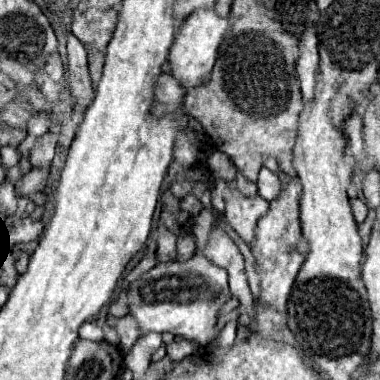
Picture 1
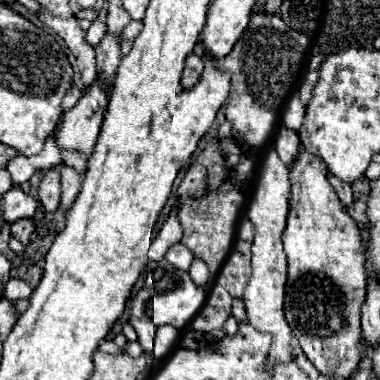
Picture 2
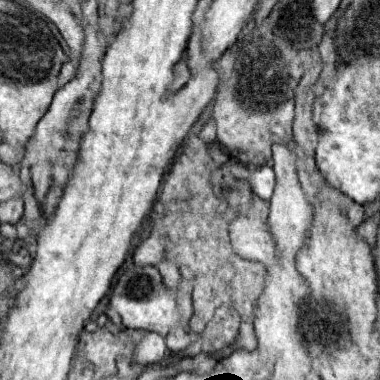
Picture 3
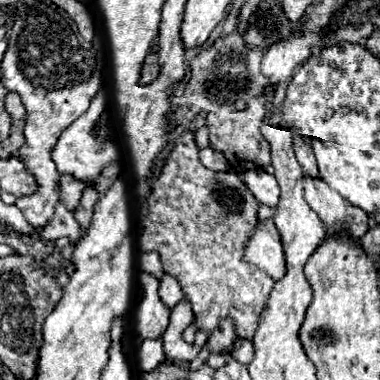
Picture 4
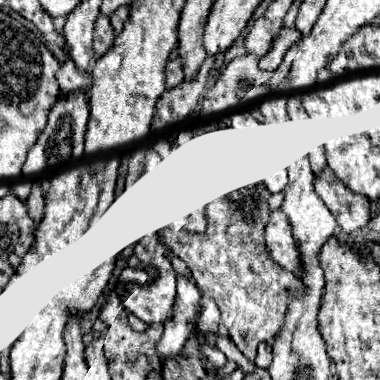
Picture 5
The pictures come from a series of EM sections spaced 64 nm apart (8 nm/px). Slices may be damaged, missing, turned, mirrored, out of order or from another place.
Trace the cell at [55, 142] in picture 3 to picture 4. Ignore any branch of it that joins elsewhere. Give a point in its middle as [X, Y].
[91, 144]

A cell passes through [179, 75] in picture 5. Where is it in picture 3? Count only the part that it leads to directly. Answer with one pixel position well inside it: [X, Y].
[182, 74]

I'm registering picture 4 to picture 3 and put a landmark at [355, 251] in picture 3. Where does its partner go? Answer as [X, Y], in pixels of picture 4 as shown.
[361, 257]

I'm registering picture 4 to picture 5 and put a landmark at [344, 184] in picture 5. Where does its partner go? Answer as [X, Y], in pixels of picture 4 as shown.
[341, 202]

